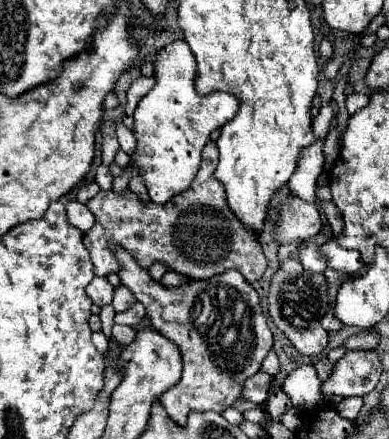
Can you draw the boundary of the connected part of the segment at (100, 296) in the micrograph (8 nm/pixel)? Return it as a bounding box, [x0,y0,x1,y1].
[86,277,114,307]

